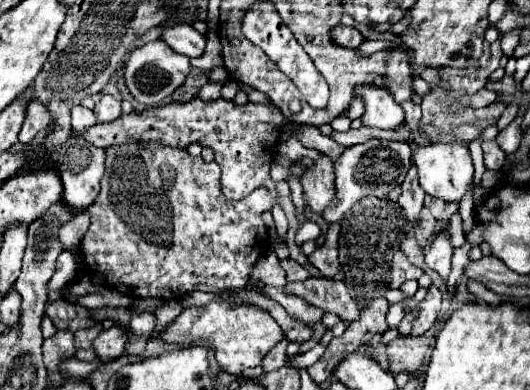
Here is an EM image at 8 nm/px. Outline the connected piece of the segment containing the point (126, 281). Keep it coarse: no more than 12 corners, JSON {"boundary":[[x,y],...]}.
{"boundary":[[107,148],[81,240],[131,298],[245,288],[265,188],[215,162]]}

